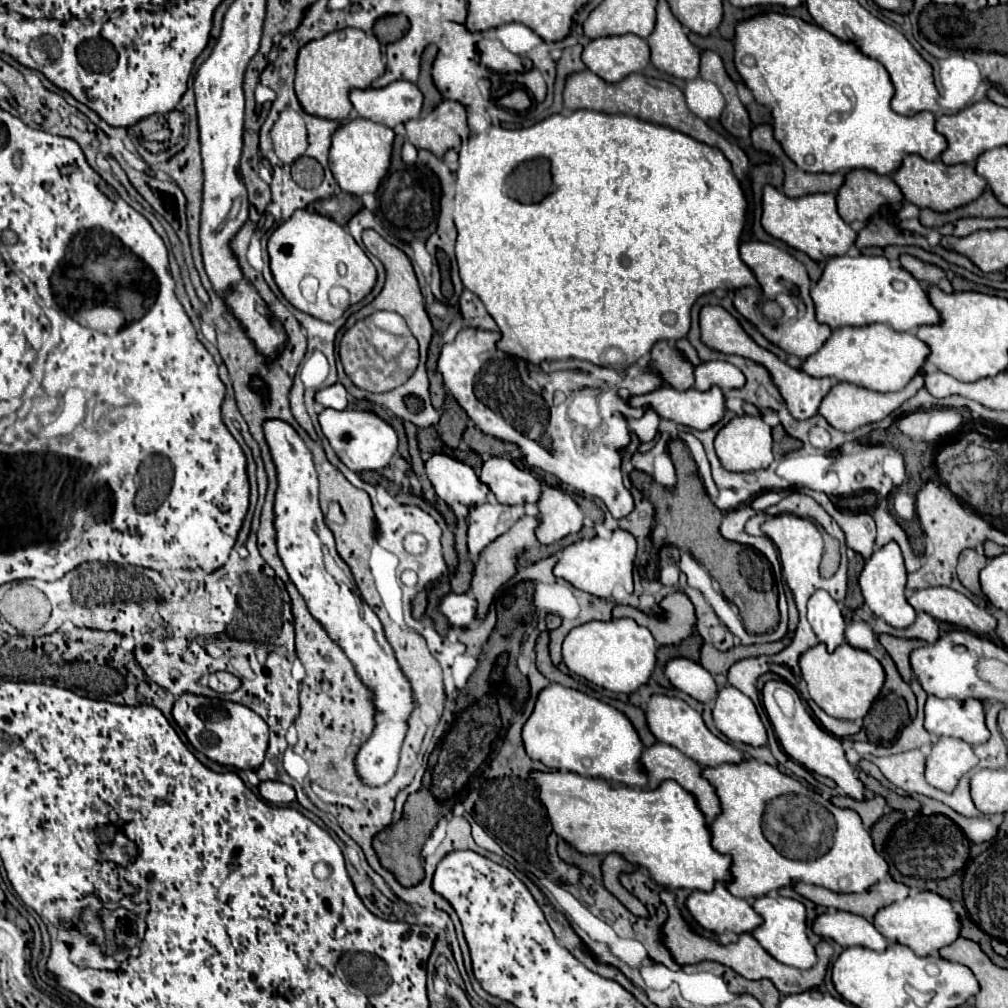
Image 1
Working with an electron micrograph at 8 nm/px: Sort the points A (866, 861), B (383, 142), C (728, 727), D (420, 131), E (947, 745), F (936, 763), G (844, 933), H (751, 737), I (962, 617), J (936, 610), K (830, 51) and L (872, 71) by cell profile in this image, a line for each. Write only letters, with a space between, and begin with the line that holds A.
A
B
C H
D
E F
G
I J
K L

